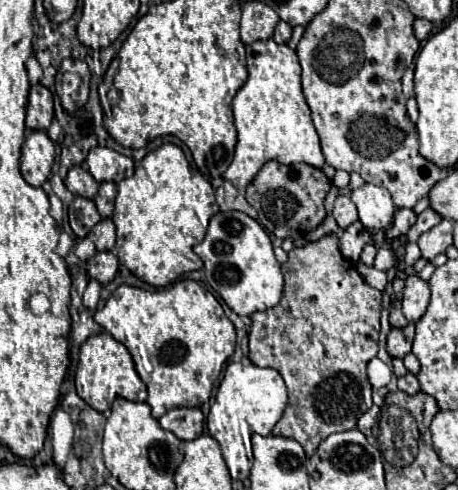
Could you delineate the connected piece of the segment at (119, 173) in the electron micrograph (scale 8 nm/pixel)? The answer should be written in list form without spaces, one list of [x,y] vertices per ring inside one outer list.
[[[95,147],[87,155],[87,167],[89,173],[99,181],[113,181],[119,183],[121,179],[127,179],[133,175],[133,159],[107,149],[107,147]]]

